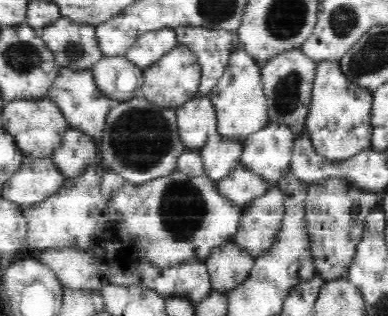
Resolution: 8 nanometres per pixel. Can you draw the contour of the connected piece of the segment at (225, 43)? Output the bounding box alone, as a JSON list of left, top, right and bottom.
[174,26,239,95]

